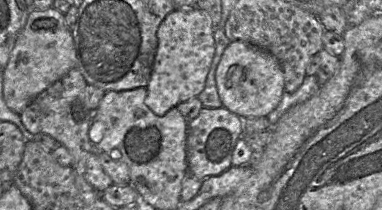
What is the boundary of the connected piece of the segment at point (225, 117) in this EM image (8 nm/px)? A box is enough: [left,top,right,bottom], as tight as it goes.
[187,107,244,180]

